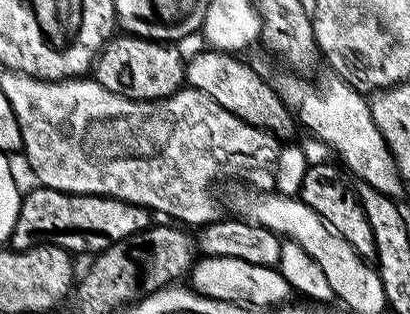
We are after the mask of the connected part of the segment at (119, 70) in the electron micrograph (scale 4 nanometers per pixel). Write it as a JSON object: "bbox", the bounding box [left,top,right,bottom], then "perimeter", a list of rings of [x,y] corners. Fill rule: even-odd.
{"bbox":[92,35,186,101],"perimeter":[[[114,35],[98,53],[92,76],[107,91],[129,97],[133,101],[158,101],[177,93],[186,84],[186,58],[176,44],[141,41],[128,35]]]}

